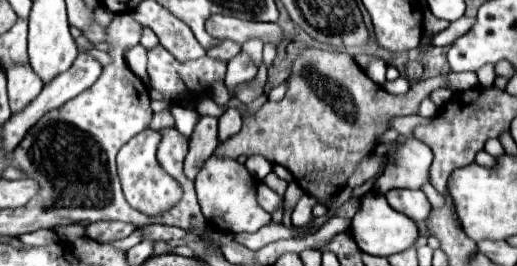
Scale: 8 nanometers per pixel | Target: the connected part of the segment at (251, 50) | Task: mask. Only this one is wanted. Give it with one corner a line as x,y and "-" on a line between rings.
255,38
247,40
247,42
243,44
241,52
245,52
245,54
253,60
253,64
255,64
257,68
261,66
261,52
263,52
263,44
261,44
261,40
255,40

